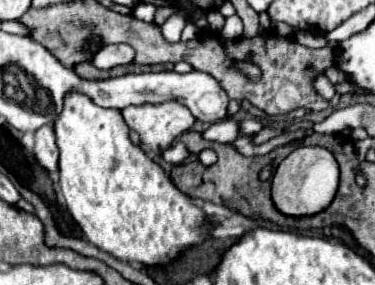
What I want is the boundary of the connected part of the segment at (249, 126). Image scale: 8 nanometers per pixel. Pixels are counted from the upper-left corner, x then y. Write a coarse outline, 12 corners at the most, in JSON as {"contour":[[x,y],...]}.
{"contour":[[250,119],[240,121],[239,136],[258,133],[263,123]]}

